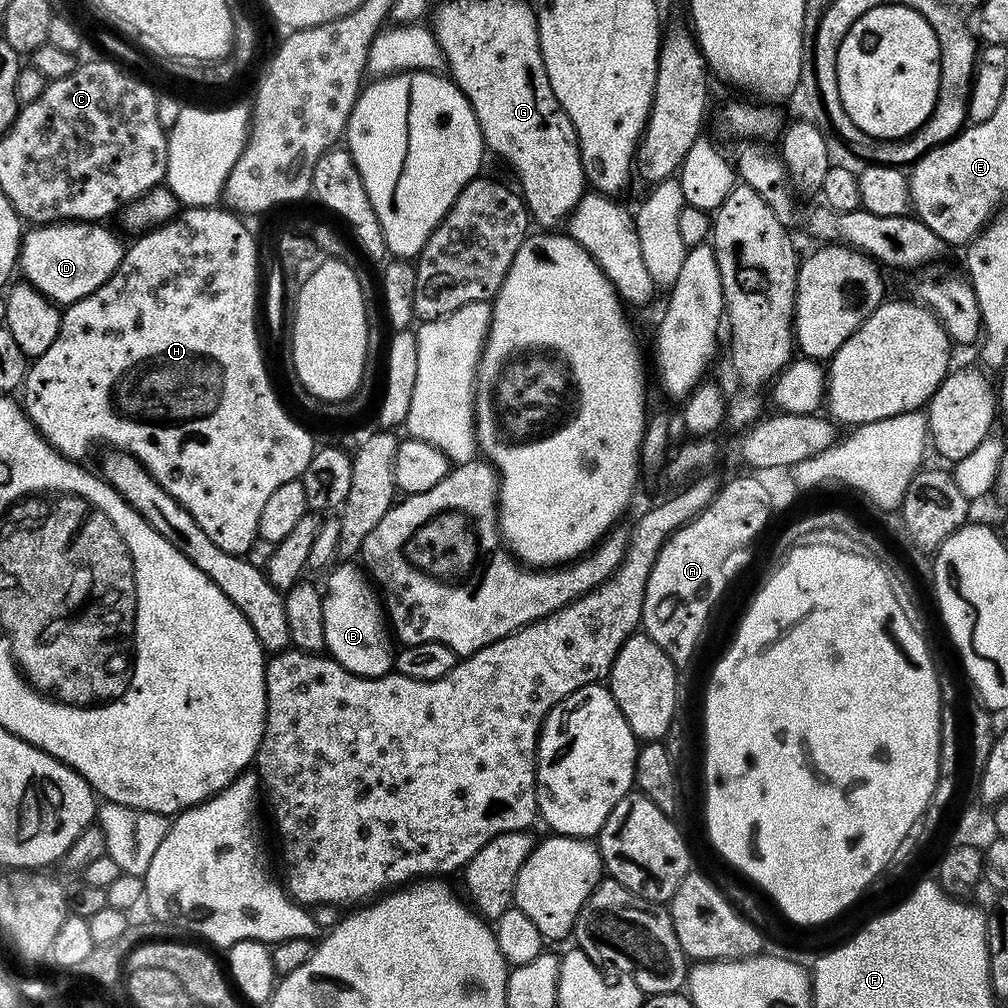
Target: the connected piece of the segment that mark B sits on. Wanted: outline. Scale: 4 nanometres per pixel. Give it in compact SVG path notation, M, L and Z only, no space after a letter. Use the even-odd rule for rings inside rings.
M340 563L327 573L328 592L323 593L327 655L359 676L387 676L394 668L394 640L382 597L359 563Z

